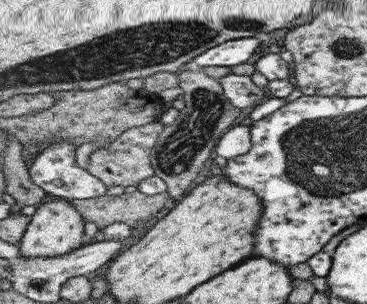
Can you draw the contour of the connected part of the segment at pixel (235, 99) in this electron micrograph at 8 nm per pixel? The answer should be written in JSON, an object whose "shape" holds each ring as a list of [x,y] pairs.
{"shape":[[[230,73],[219,78],[219,81],[224,87],[230,102],[236,108],[256,107],[269,98],[272,98],[272,95],[269,94],[269,88],[254,84],[254,80],[250,76]]]}

